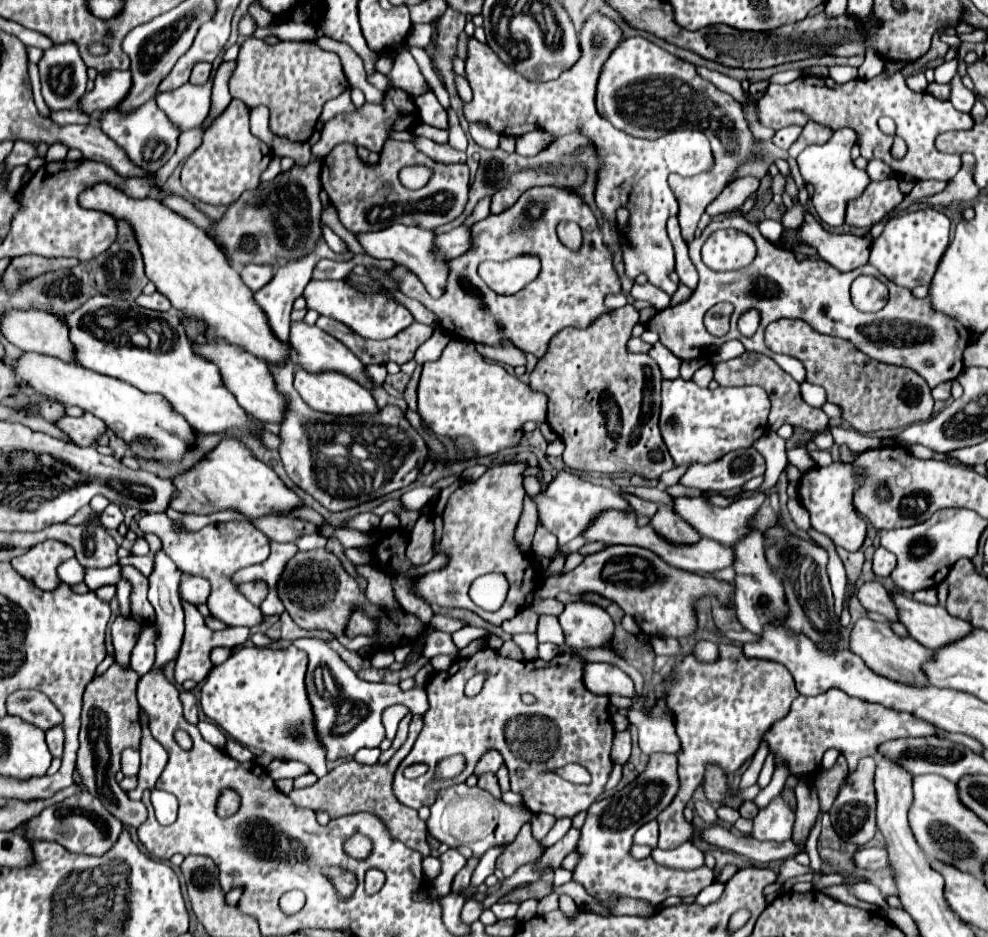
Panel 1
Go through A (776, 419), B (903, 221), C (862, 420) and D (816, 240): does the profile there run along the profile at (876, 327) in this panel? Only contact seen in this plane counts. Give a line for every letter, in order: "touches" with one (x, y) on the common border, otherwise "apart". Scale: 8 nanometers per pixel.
A: touches (778, 365)
B: touches (888, 278)
C: touches (839, 338)
D: touches (836, 268)

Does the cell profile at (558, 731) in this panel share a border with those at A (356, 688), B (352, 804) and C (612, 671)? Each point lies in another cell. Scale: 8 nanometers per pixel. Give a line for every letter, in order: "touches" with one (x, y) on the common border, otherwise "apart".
A: touches (428, 701)
B: touches (397, 769)
C: touches (586, 686)

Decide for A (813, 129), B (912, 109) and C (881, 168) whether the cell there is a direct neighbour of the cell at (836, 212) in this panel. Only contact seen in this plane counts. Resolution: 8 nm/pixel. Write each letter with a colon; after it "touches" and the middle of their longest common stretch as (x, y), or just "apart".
A: touches (814, 144)
B: touches (851, 128)
C: touches (868, 175)

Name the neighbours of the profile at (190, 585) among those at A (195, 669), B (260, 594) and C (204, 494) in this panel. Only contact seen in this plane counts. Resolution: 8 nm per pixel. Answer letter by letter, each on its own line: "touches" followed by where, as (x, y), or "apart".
A: touches (189, 603)
B: apart
C: apart

